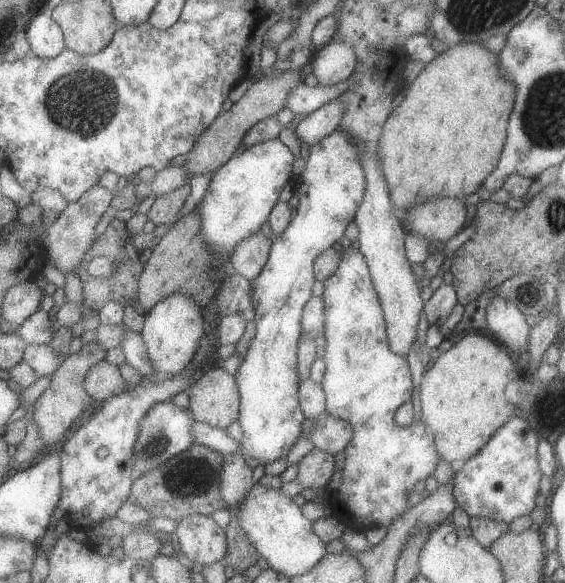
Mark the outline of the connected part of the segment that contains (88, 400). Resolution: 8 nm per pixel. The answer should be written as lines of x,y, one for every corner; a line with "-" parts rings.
95,342
86,344
80,354
68,356
62,364
62,368
53,376
52,389
46,391
44,396
36,402
36,406
34,406
36,420
42,428
42,436
49,446
56,442
60,444
66,438
68,430
74,426
74,423
76,424
76,420
80,420
87,409
98,407
99,403
86,390
86,380
88,380
88,374
94,370
94,366
107,360
108,352
110,349

